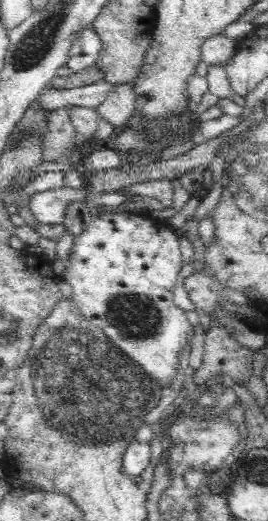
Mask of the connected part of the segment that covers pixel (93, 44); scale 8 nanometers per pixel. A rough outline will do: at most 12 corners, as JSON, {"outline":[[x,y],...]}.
{"outline":[[93,27],[72,39],[65,67],[95,66],[101,42]]}

